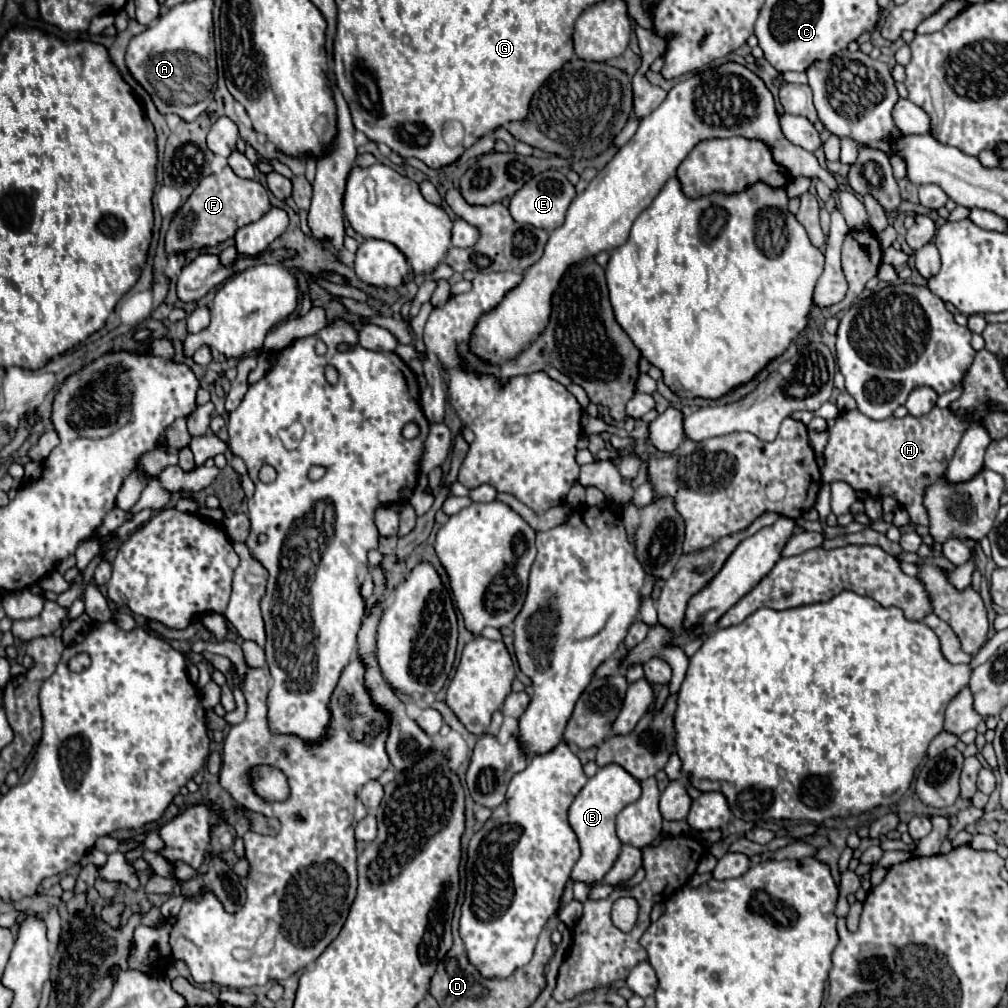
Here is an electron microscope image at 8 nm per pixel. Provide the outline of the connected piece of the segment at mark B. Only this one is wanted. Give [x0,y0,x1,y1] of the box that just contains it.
[569,765,641,887]

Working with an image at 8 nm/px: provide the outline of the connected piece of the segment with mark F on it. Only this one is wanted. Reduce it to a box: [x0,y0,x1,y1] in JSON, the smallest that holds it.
[165,167,271,255]

